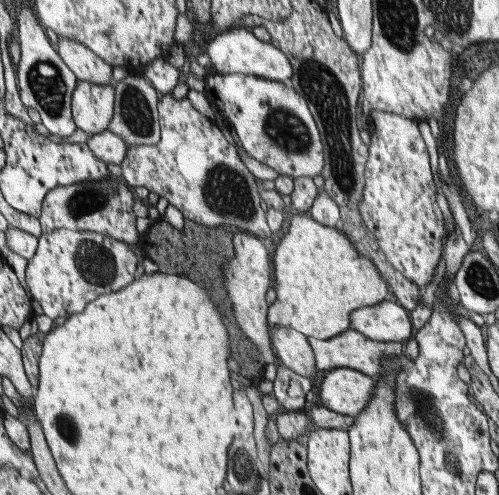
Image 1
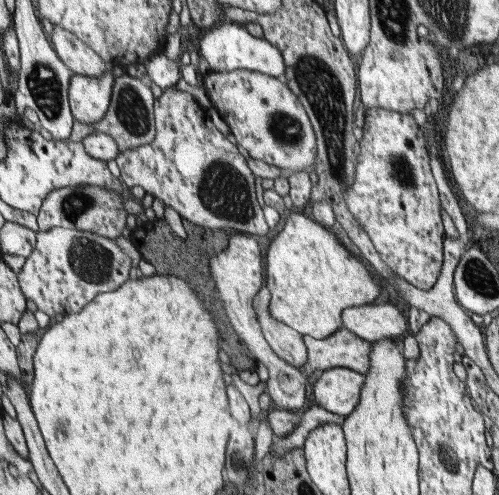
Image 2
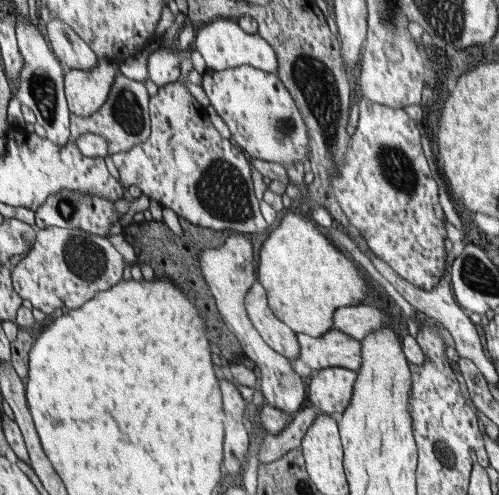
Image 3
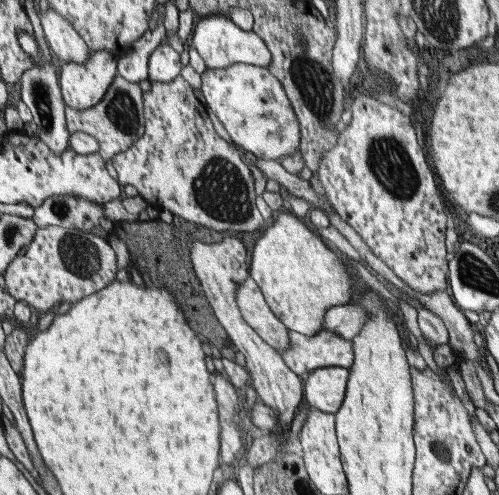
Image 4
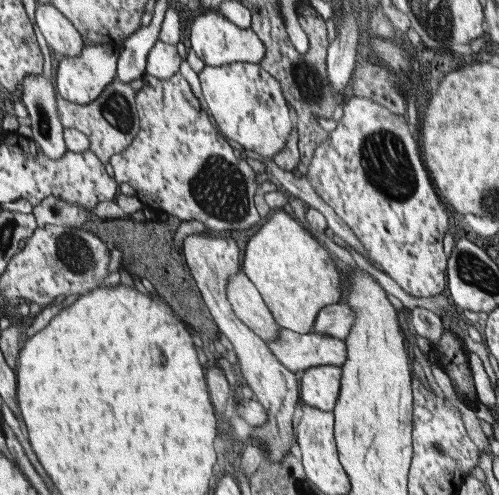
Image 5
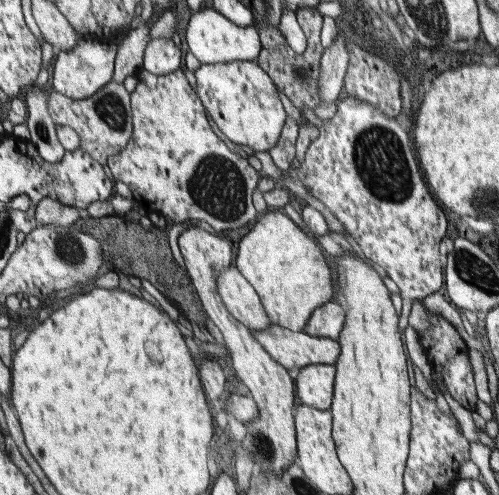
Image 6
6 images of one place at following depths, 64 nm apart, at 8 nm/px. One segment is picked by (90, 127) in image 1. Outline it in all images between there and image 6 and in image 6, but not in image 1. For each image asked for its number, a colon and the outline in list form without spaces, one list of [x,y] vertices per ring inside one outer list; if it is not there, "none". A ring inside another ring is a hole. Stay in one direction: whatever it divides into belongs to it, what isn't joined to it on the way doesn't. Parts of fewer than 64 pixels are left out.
2: [[[107,68],[101,76],[85,76],[85,74],[71,74],[67,100],[71,118],[79,124],[95,124],[107,112],[113,92],[113,74]]]
3: [[[95,56],[97,62],[91,70],[69,68],[63,74],[63,94],[69,114],[89,118],[107,102],[111,86],[115,84],[115,62]]]
4: [[[89,50],[89,58],[85,62],[67,62],[59,72],[59,94],[63,104],[73,110],[89,110],[103,94],[107,94],[109,86],[115,80],[115,56],[109,50]]]
5: [[[83,44],[81,54],[61,58],[55,70],[57,96],[69,100],[71,104],[89,104],[91,100],[95,100],[99,94],[103,94],[103,90],[115,76],[117,54],[117,48],[113,48],[111,44]]]
6: [[[77,38],[77,44],[69,50],[61,50],[53,62],[53,76],[51,76],[51,88],[67,96],[71,100],[83,100],[97,94],[103,86],[109,84],[109,78],[113,76],[113,58],[115,58],[117,44],[113,40],[89,40],[89,38]]]

